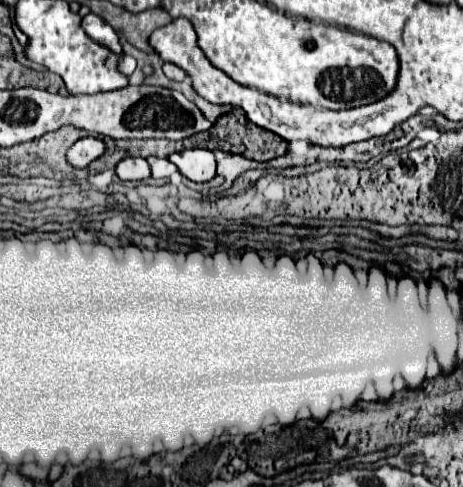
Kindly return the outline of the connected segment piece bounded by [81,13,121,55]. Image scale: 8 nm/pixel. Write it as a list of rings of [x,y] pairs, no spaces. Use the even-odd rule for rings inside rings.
[[[87,13],[87,15],[83,17],[83,21],[81,21],[81,27],[83,27],[83,31],[85,31],[93,41],[97,41],[99,45],[111,49],[111,51],[117,53],[117,55],[121,53],[119,35],[117,35],[101,17],[97,17],[95,13]]]

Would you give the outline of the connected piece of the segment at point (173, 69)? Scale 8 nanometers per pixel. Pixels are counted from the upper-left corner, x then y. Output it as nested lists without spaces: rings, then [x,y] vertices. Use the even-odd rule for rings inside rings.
[[[165,62],[162,66],[162,70],[164,74],[173,81],[183,81],[187,74],[175,64]]]

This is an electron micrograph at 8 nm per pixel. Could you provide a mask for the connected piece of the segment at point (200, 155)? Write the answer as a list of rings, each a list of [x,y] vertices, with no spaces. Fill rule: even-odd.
[[[209,149],[179,151],[179,153],[173,153],[169,157],[169,161],[173,165],[177,165],[181,175],[185,175],[187,179],[191,179],[195,183],[211,181],[217,175],[217,161],[215,161],[213,151],[209,151]]]

